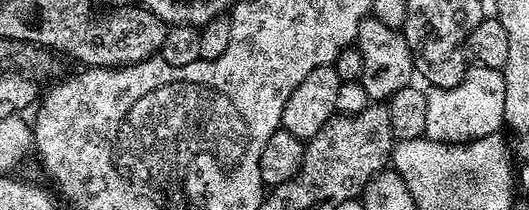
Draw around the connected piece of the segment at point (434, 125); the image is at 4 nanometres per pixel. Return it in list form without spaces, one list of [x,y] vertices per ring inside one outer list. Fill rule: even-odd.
[[[474,65],[465,72],[463,79],[456,86],[432,87],[427,92],[426,129],[424,130],[427,139],[442,143],[463,144],[474,138],[500,131],[504,127],[505,79],[499,68]]]

